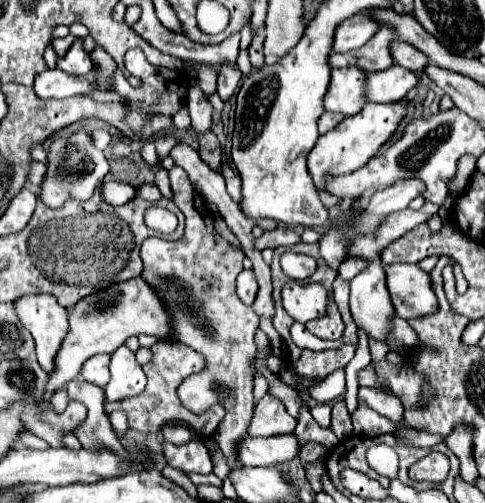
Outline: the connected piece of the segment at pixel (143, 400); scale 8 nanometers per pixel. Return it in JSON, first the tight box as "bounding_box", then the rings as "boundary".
{"bounding_box":[105,341,225,439],"boundary":[[[157,341],[155,345],[151,345],[153,357],[149,363],[143,365],[143,371],[147,373],[147,387],[143,389],[143,393],[135,395],[135,397],[127,397],[123,401],[115,401],[115,403],[105,403],[105,411],[125,411],[129,417],[129,425],[137,431],[143,433],[151,433],[151,431],[159,431],[165,423],[185,423],[189,429],[193,429],[197,435],[201,433],[203,439],[211,437],[217,429],[217,425],[223,421],[225,417],[225,409],[223,405],[215,403],[211,405],[205,413],[195,415],[191,411],[187,411],[179,397],[177,397],[177,387],[181,385],[181,381],[189,375],[199,373],[201,369],[205,369],[205,357],[197,351],[191,351],[187,345],[179,343],[179,341]]]}

